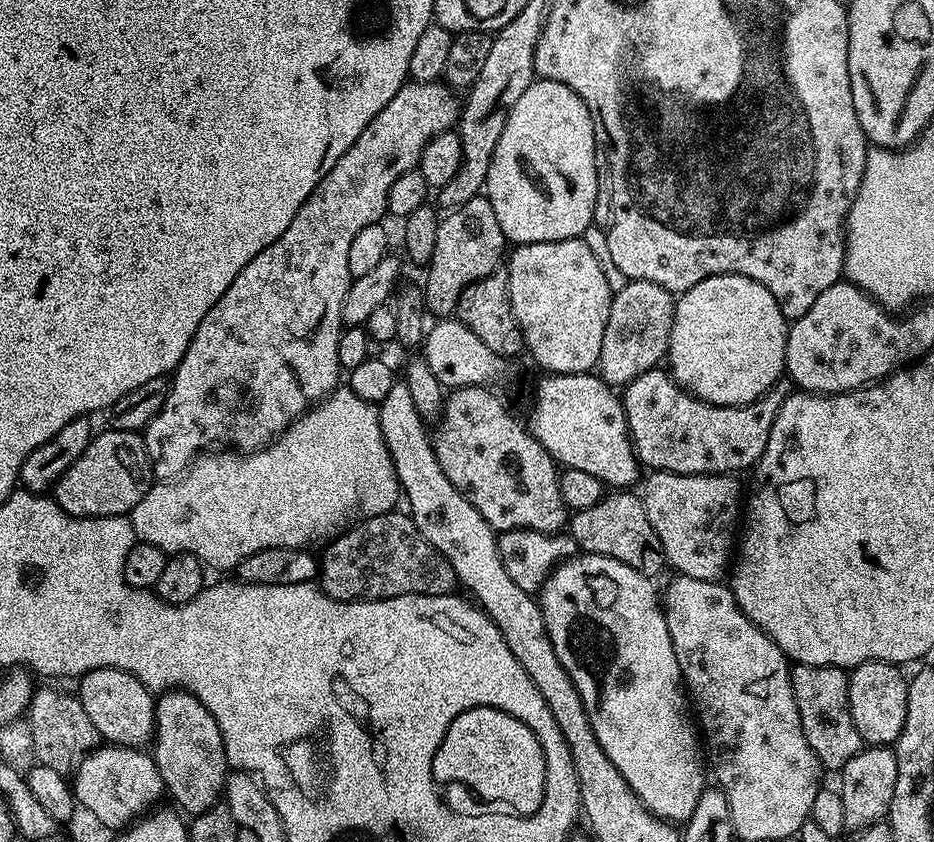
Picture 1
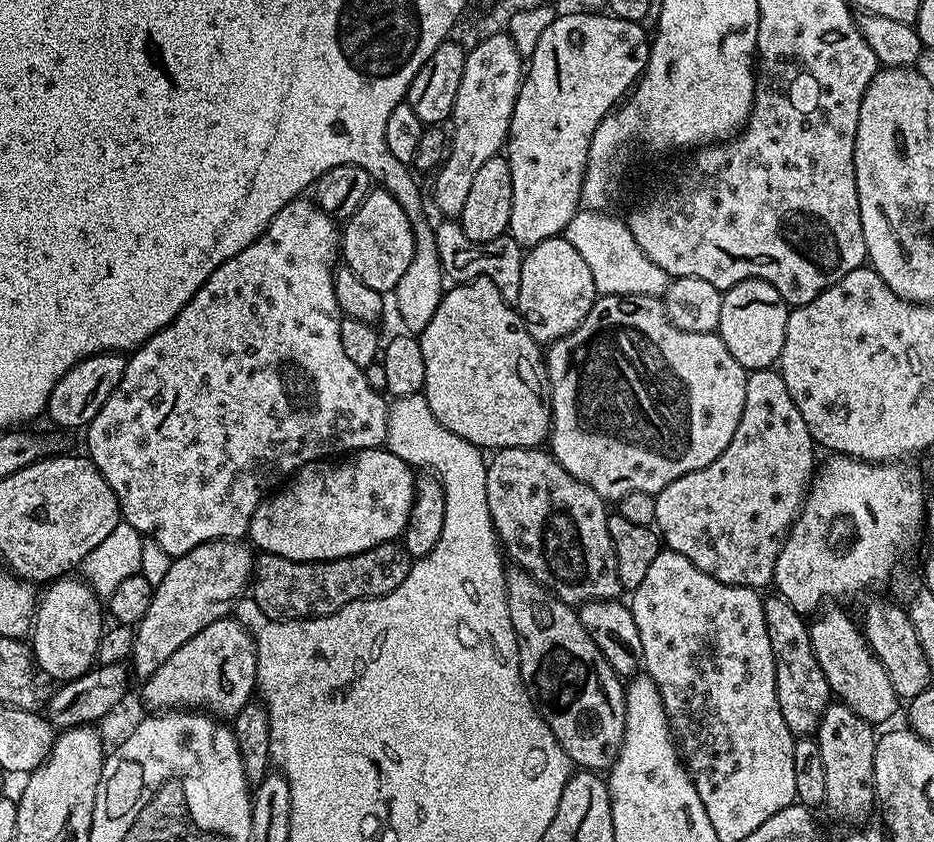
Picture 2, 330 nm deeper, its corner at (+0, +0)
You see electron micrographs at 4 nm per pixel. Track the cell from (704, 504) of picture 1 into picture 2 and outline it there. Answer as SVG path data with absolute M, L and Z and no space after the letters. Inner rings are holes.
M775 367L749 371L746 382L746 406L742 406L742 418L738 418L738 430L734 430L734 438L730 438L730 446L726 446L726 450L722 450L722 454L718 454L718 458L714 462L710 462L710 466L702 466L702 470L694 470L682 478L670 482L663 490L655 493L655 527L658 529L658 535L666 545L667 551L682 554L682 558L690 558L690 562L694 562L694 566L698 566L698 570L702 570L702 574L710 574L710 578L723 584L757 590L769 587L772 584L774 566L778 562L778 554L782 550L784 539L787 538L788 531L792 529L792 523L799 516L808 486L812 483L814 469L818 464L816 452L818 453L817 445L813 441L806 422L802 422L802 414L798 414L798 406L794 406L794 398L790 398L790 390L786 390L786 382L780 377L779 371Z

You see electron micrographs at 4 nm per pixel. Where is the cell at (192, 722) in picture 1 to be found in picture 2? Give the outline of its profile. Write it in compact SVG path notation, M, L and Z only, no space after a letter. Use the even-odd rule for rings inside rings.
M234 618L211 622L178 647L142 686L140 696L148 710L199 710L217 718L235 718L257 691L252 636Z

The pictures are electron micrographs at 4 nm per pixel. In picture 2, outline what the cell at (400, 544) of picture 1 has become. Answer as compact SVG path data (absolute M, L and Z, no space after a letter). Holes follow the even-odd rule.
M403 543L379 544L362 554L337 560L291 560L260 552L252 561L250 596L272 620L313 620L329 616L355 600L385 596L406 578L410 557Z

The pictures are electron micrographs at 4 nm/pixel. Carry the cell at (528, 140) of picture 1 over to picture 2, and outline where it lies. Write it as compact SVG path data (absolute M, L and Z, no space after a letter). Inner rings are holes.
M577 10L578 12L568 12L557 15L556 20L551 22L546 30L542 31L542 36L538 38L538 44L533 47L533 54L526 64L526 71L520 81L520 93L514 102L514 114L510 122L508 131L508 143L506 145L506 159L510 166L510 178L514 186L512 195L512 205L510 206L510 222L508 223L507 235L517 240L525 249L532 248L538 242L542 242L551 236L561 235L564 227L574 218L574 214L581 207L580 191L584 181L584 171L588 165L588 151L590 142L594 138L594 130L603 122L604 117L613 111L629 95L630 89L644 73L644 67L648 61L648 50L650 47L649 33L644 33L643 23L635 24L629 20L623 20L611 14L603 14L596 10Z

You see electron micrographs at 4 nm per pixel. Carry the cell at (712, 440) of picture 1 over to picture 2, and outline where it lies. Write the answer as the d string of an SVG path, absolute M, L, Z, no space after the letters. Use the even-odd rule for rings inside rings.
M597 295L594 306L586 318L573 332L561 340L553 340L546 352L546 388L550 393L551 431L546 441L552 457L560 463L578 482L590 486L606 502L619 502L626 494L635 492L657 493L670 482L710 466L730 446L734 430L738 430L738 418L742 418L742 406L746 406L746 382L748 372L740 365L738 358L726 350L726 342L716 332L688 333L672 324L664 310L663 299L659 296L602 296Z

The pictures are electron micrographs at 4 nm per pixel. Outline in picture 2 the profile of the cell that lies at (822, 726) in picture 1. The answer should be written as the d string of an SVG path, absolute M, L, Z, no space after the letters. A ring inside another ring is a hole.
M765 595L763 601L766 634L770 634L770 646L776 659L778 710L782 710L782 718L786 718L786 726L793 737L799 738L815 733L833 694L826 682L826 674L822 674L822 666L818 666L818 658L814 658L814 648L810 646L809 621L780 595L771 595Z

